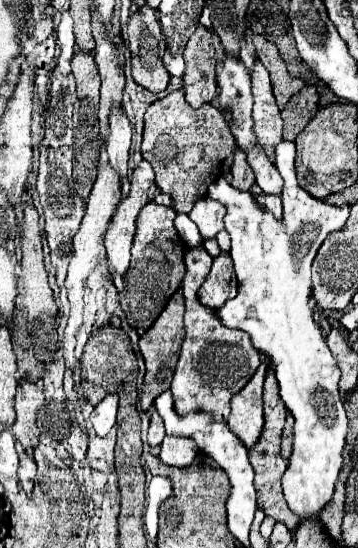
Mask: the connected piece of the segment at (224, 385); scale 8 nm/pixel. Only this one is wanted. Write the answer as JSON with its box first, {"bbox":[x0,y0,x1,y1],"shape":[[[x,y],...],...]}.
{"bbox":[171,248,261,422],"shape":[[[187,248],[185,250],[185,278],[183,278],[183,294],[185,294],[185,342],[181,346],[181,356],[175,366],[175,376],[171,382],[171,392],[175,390],[175,412],[179,416],[187,416],[189,412],[207,412],[215,422],[227,422],[229,418],[229,402],[231,398],[251,380],[257,366],[261,364],[259,352],[253,348],[253,342],[247,332],[227,328],[213,308],[203,306],[197,300],[197,290],[211,268],[211,256],[205,248]]]}

